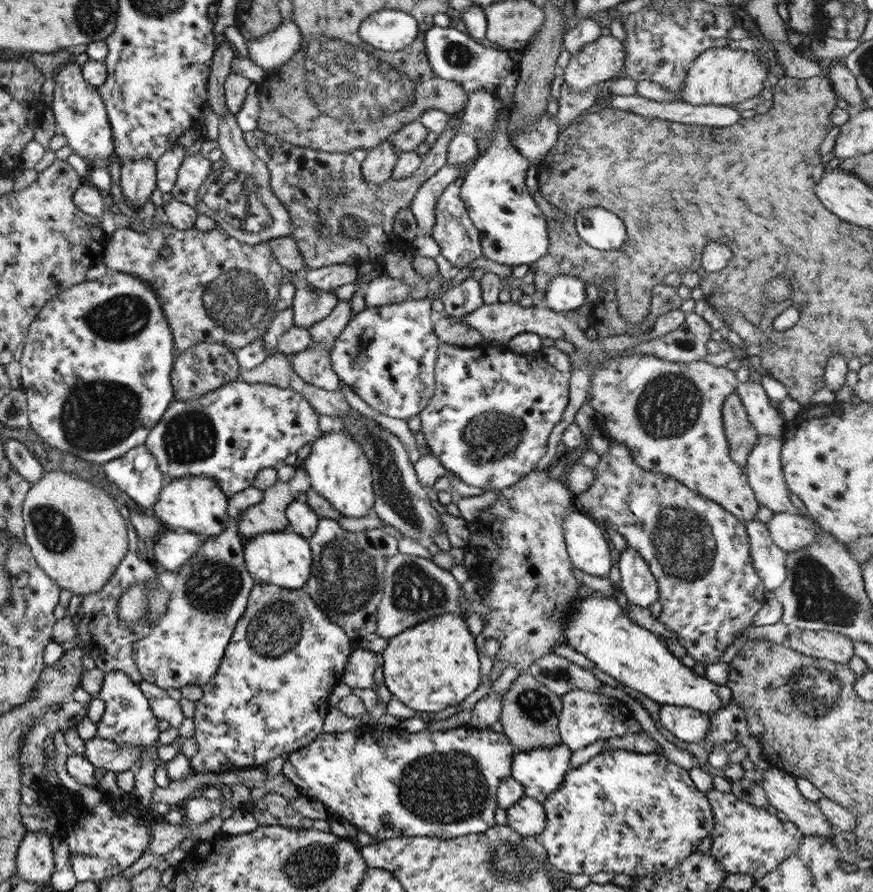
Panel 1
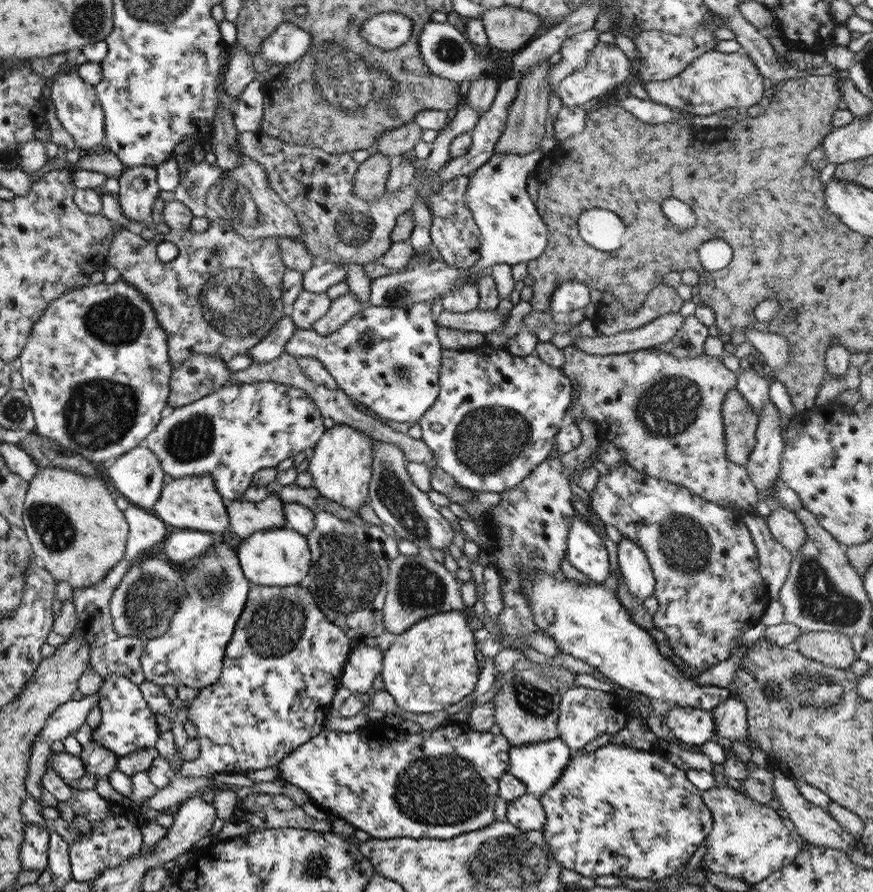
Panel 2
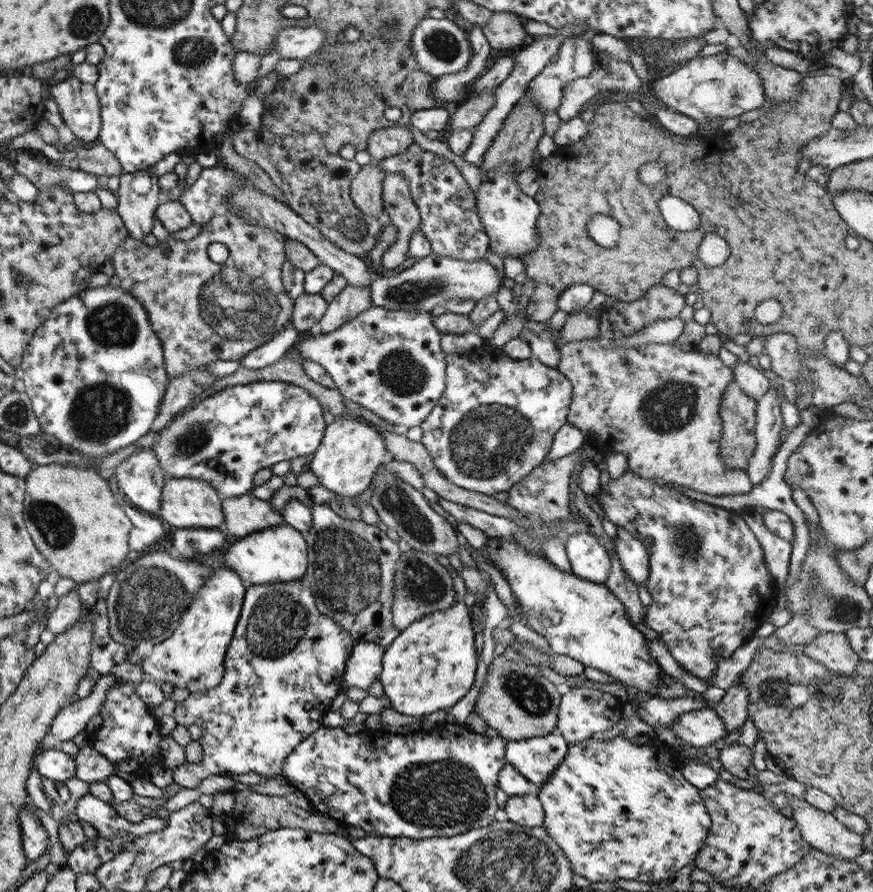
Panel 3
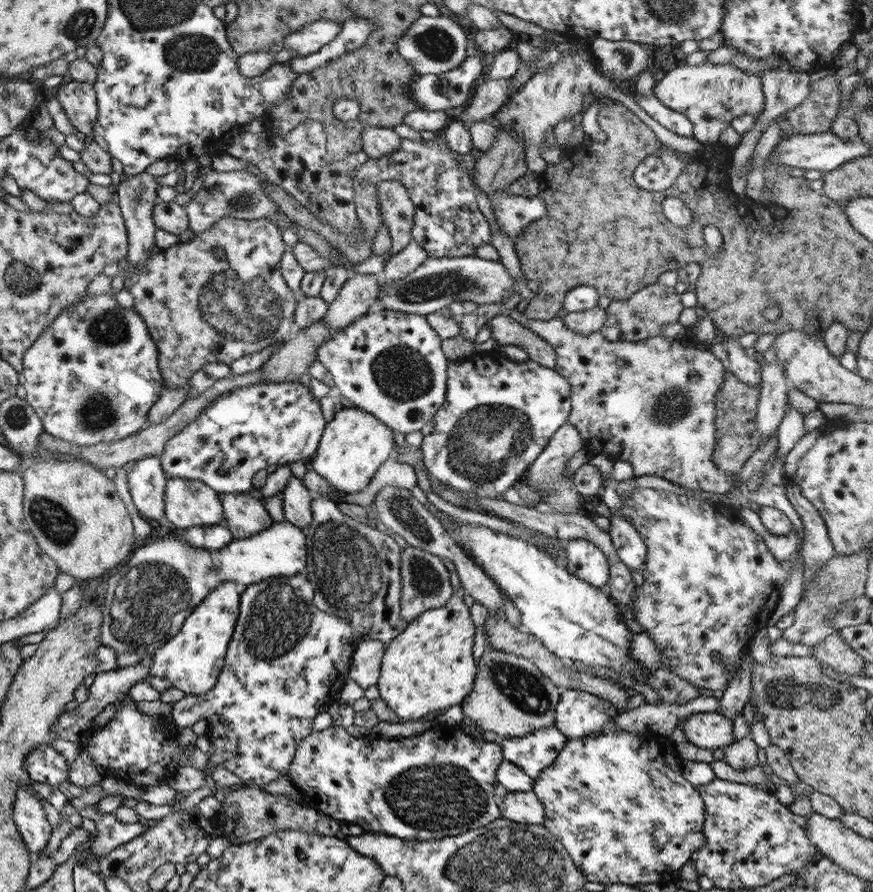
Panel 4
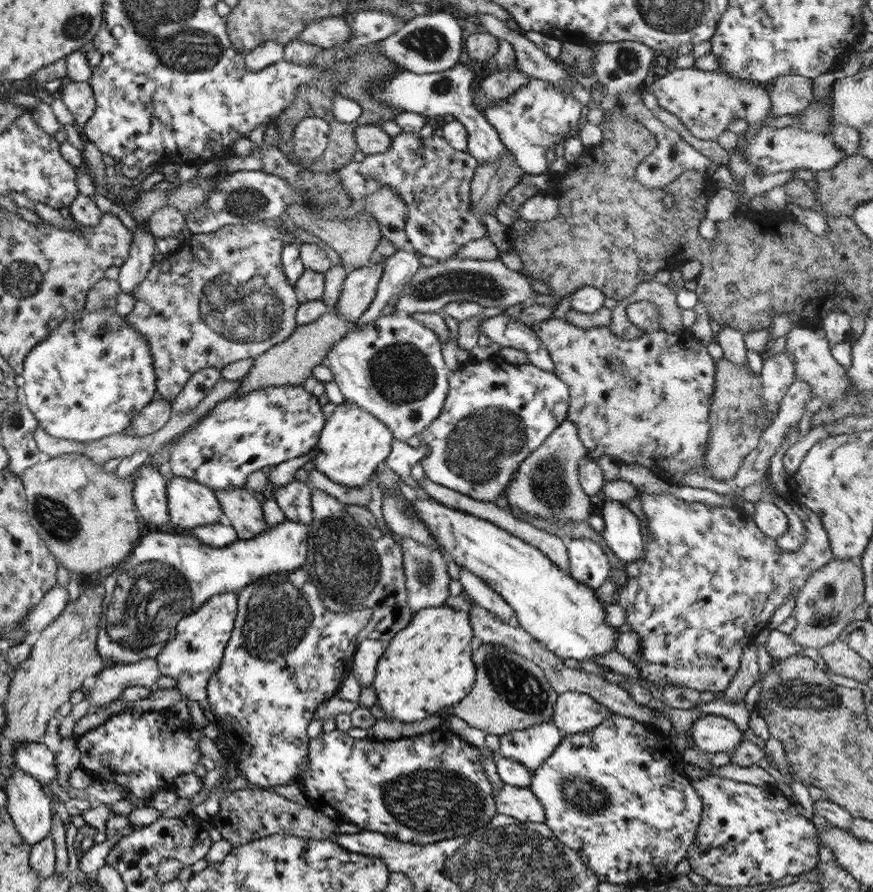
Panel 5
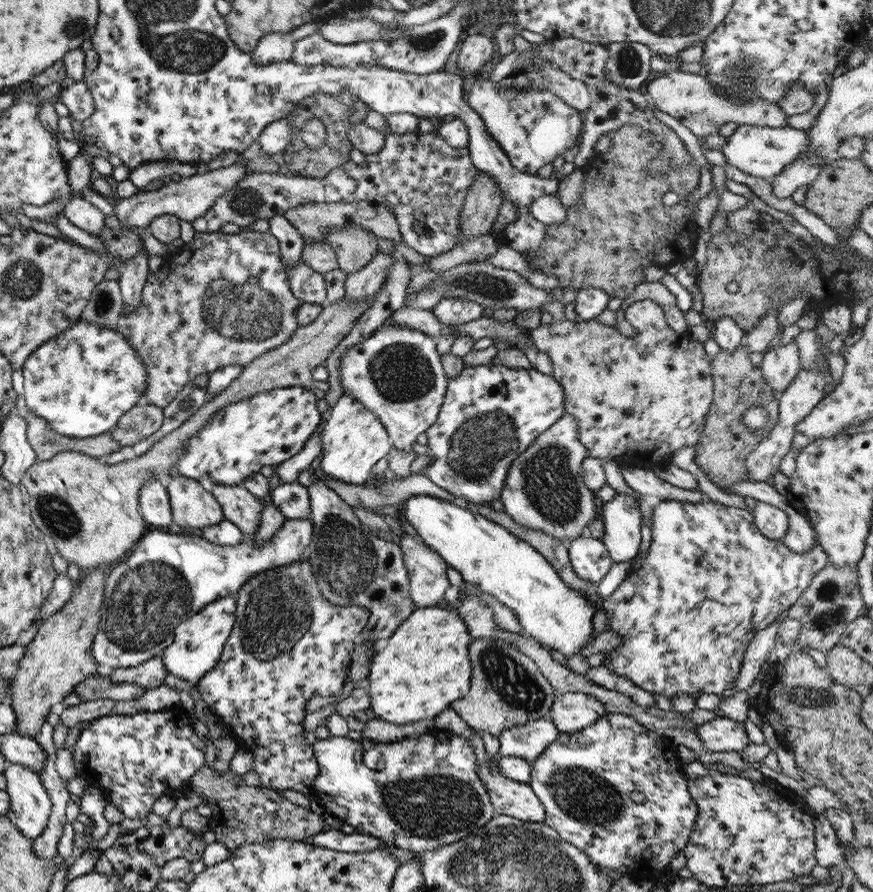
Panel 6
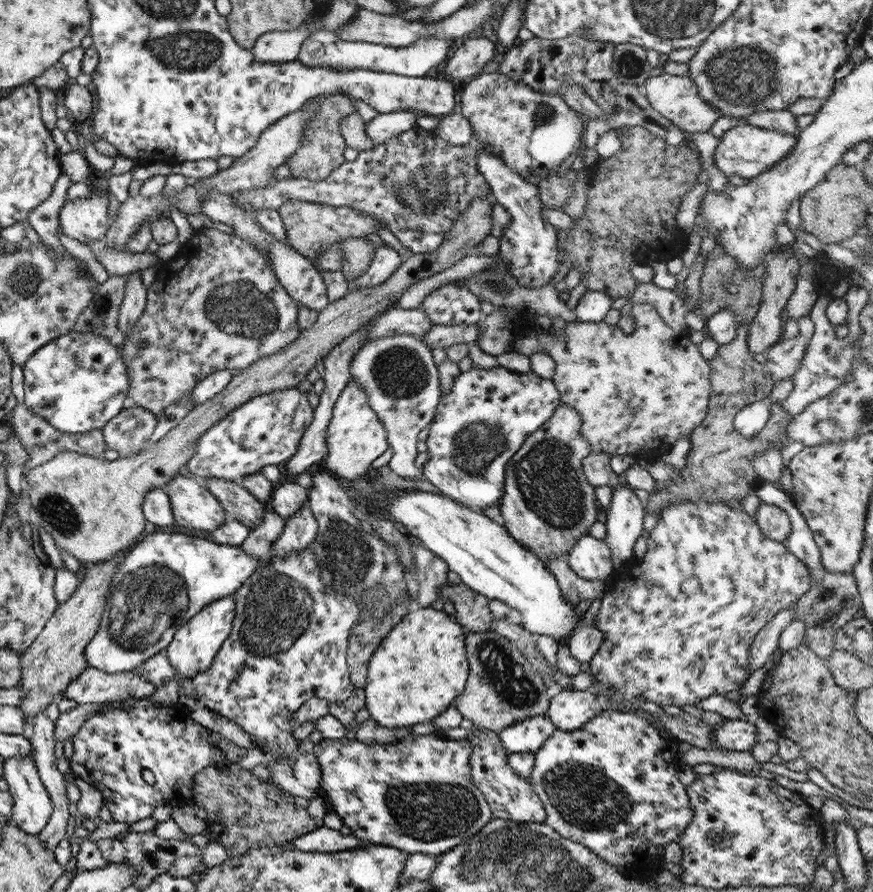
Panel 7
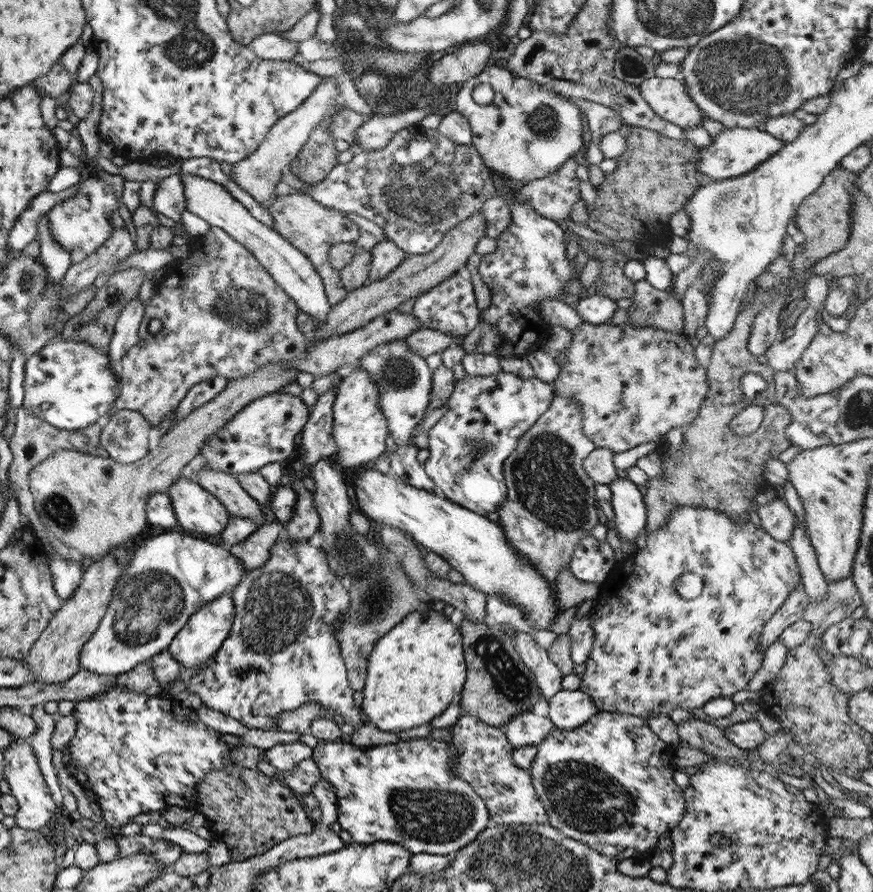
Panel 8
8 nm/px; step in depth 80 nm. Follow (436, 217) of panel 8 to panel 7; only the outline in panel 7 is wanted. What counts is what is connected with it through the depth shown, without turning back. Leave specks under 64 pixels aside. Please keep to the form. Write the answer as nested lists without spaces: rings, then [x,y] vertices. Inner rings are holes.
[[[411,127],[401,134],[375,145],[375,148],[358,151],[357,158],[353,162],[345,161],[338,165],[320,182],[309,182],[305,178],[275,180],[259,191],[239,191],[230,194],[231,202],[243,207],[247,218],[254,219],[256,219],[258,211],[277,210],[276,208],[285,202],[303,200],[329,206],[345,206],[355,212],[367,213],[375,221],[383,223],[385,228],[399,240],[400,245],[410,254],[425,256],[440,246],[455,220],[475,197],[483,197],[490,193],[488,185],[475,166],[475,151],[477,151],[478,145],[474,139],[467,145],[452,145],[446,140],[438,138],[434,131]]]

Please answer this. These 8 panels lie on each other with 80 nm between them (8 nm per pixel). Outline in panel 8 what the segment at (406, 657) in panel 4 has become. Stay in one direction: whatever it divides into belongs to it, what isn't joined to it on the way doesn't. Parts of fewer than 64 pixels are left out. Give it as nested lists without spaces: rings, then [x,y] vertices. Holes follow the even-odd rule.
[[[423,607],[406,614],[395,628],[391,628],[381,640],[377,640],[367,657],[360,711],[365,713],[371,724],[388,734],[429,723],[447,708],[453,696],[461,693],[466,679],[466,665],[461,656],[461,646],[458,627],[448,621],[448,617],[442,612]]]

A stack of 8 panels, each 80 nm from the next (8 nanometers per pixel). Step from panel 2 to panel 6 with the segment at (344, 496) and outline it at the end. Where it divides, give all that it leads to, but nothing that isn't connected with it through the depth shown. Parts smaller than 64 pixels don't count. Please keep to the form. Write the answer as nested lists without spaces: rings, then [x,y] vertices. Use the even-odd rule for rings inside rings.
[[[342,395],[330,408],[323,429],[319,433],[321,452],[319,468],[330,477],[347,484],[364,485],[371,466],[392,448],[389,437],[379,419],[351,395]]]

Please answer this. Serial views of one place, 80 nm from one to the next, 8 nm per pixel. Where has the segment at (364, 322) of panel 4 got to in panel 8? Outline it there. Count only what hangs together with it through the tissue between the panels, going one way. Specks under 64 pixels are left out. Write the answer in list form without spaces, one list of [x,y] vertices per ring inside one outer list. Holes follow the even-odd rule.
[[[400,339],[388,340],[373,347],[355,366],[357,369],[368,372],[370,379],[377,385],[377,406],[381,409],[387,421],[387,430],[397,449],[391,454],[390,469],[405,484],[425,490],[430,493],[441,494],[433,481],[425,474],[423,465],[419,464],[415,455],[418,448],[413,444],[413,428],[423,420],[423,413],[431,390],[431,371],[427,367],[424,358],[413,354],[408,346]]]

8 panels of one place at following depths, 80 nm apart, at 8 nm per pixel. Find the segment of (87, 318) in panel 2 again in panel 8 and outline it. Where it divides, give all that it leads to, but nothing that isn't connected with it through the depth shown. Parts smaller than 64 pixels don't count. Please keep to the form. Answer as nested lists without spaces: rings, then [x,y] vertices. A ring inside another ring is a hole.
[[[61,340],[51,345],[43,345],[38,352],[26,357],[24,362],[24,381],[22,382],[22,409],[31,416],[36,416],[58,430],[79,430],[95,423],[99,416],[107,414],[109,404],[113,403],[120,391],[118,377],[113,368],[108,368],[106,352],[79,342],[78,340]]]

